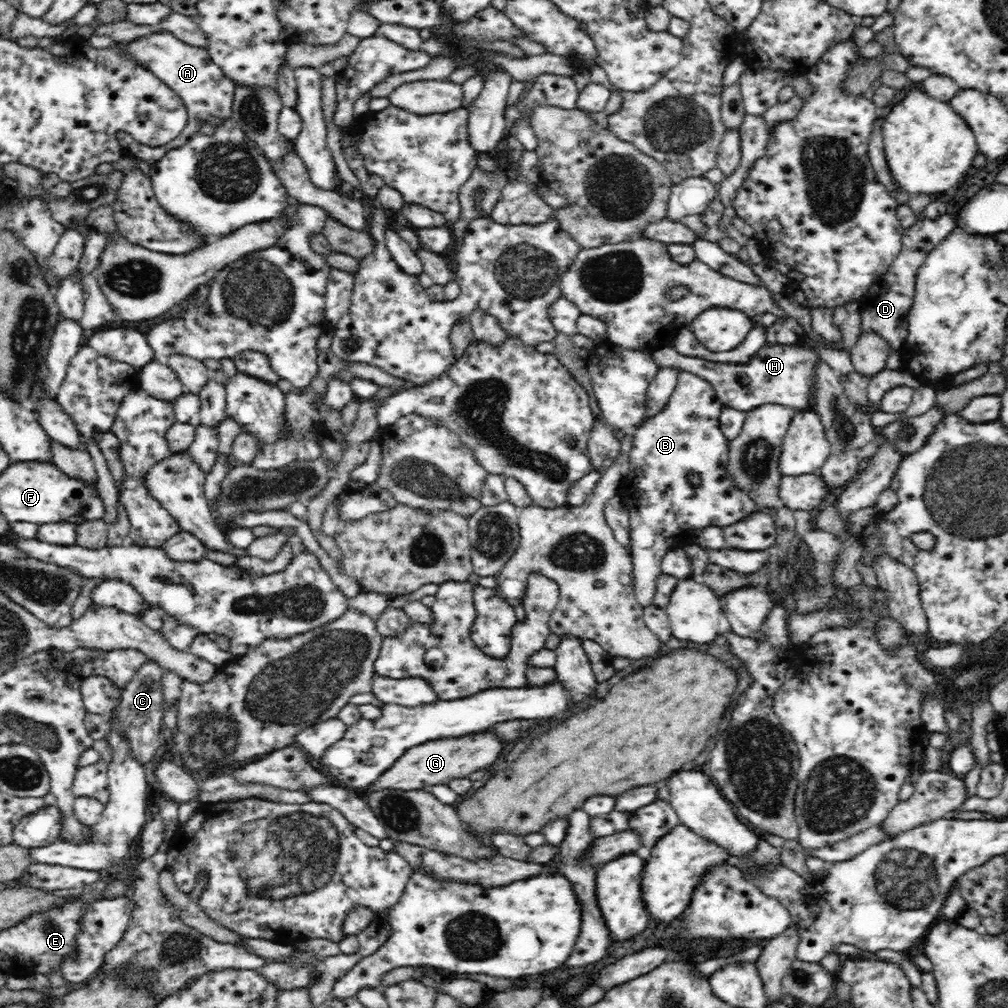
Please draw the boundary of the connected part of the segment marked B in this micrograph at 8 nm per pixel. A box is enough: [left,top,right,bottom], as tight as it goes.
[619,371,765,606]

